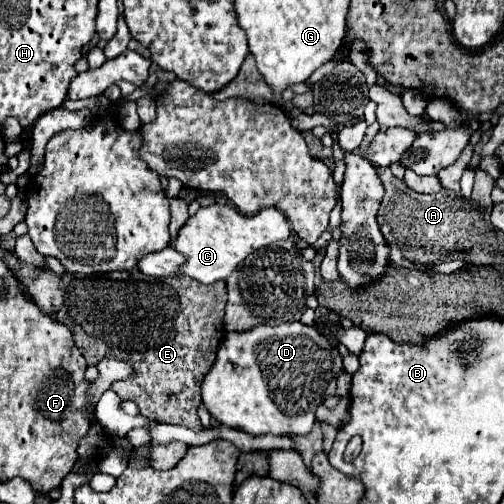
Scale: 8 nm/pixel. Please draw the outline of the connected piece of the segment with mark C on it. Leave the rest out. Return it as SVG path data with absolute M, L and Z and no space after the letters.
M210 205L198 209L178 231L176 239L170 243L178 253L186 257L186 263L180 265L180 271L200 283L214 283L230 277L240 261L252 251L276 243L280 239L288 239L292 229L286 217L278 209L262 209L256 215L242 215L230 205Z

